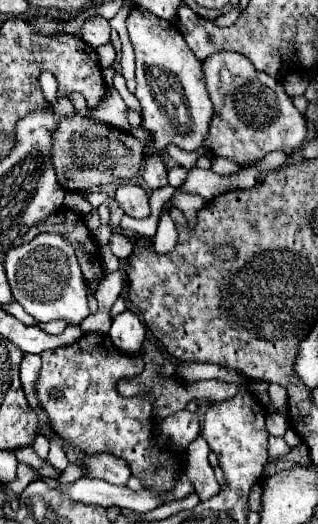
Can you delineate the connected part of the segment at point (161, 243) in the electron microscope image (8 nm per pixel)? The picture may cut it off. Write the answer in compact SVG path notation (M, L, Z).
M165 210L161 214L157 234L153 238L153 248L155 248L155 252L171 252L175 248L175 244L177 244L177 230L175 230L175 224L173 224L169 212Z

